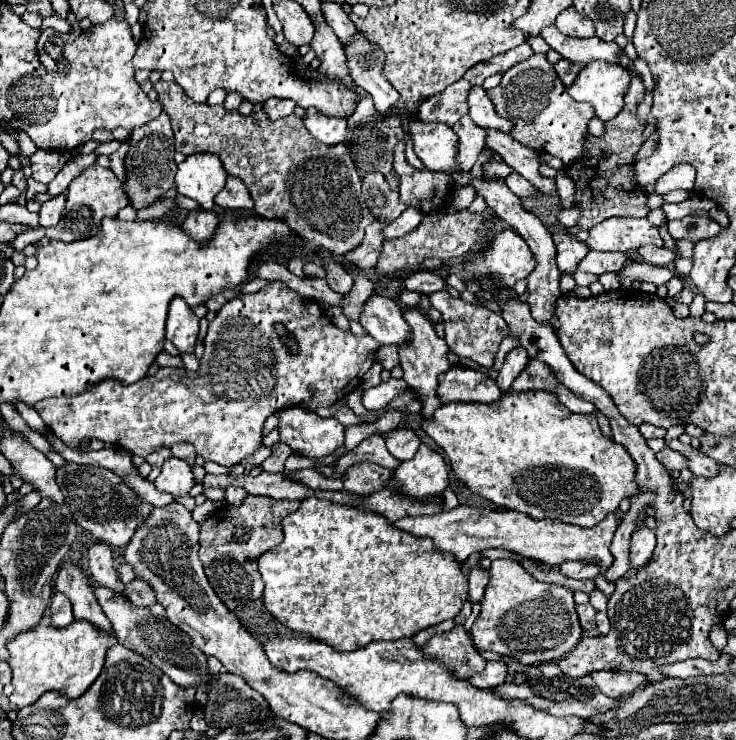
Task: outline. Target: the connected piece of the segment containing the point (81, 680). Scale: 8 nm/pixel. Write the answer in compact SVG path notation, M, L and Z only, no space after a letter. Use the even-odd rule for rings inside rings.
M43 617L35 629L19 633L19 637L13 637L7 643L11 653L9 665L13 669L11 683L15 687L9 701L21 709L33 705L45 691L61 691L71 699L81 697L99 677L105 663L105 653L115 643L115 635L93 627L89 621L73 621L65 629L57 629L51 625L49 617Z

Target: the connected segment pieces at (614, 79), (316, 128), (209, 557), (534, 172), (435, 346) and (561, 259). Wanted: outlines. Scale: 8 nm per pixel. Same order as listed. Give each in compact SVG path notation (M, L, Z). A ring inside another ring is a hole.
M591 61L575 79L575 85L569 87L569 95L575 101L587 101L595 107L595 113L601 121L613 119L619 109L623 109L623 97L629 89L631 73L623 69L619 63L605 63L605 61Z
M311 115L305 117L305 125L309 133L323 145L337 145L345 141L347 135L347 121L345 119L335 119L335 117L325 117L325 115Z
M247 495L239 507L227 507L211 515L201 525L201 563L211 587L223 599L223 603L233 611L243 603L255 601L263 595L263 579L257 569L257 557L277 547L283 541L281 521L285 515L297 511L299 501L269 501L271 497Z
M485 129L485 131L487 131L487 147L495 149L515 173L523 175L539 191L555 193L555 179L543 179L539 175L539 153L527 149L525 145L519 145L519 141L515 141L513 137L501 131L493 131L493 129Z
M405 307L405 309L403 309L403 317L405 317L405 321L407 321L409 327L411 327L411 337L409 337L409 341L399 347L401 367L403 367L403 371L405 371L403 379L407 381L407 385L409 385L411 389L415 389L415 391L419 393L419 399L421 399L421 403L423 403L423 417L425 417L425 419L431 419L433 411L435 411L437 407L441 407L439 397L435 397L435 389L437 389L437 379L439 379L439 375L445 373L445 371L451 367L449 361L447 361L447 351L449 351L449 349L447 349L447 343L443 341L443 337L437 335L437 331L435 331L433 323L429 321L429 317L427 317L421 309L417 309L417 307Z
M555 233L553 243L557 249L557 267L561 273L575 273L579 261L589 253L589 247L571 235Z

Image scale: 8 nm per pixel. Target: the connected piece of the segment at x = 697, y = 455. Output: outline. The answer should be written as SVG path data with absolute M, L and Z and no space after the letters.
M673 439L667 443L669 449L673 451L679 451L687 457L689 461L689 471L693 475L703 475L703 477L715 477L719 473L719 463L717 461L711 461L711 457L703 455L699 449L691 447L691 445L683 445L679 439Z

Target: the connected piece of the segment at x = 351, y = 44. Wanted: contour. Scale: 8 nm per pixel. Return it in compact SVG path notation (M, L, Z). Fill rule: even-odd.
M357 31L355 41L347 41L343 47L347 53L347 69L353 83L371 93L379 113L389 113L391 105L399 99L399 93L383 77L383 51L379 45L369 43L363 31Z

